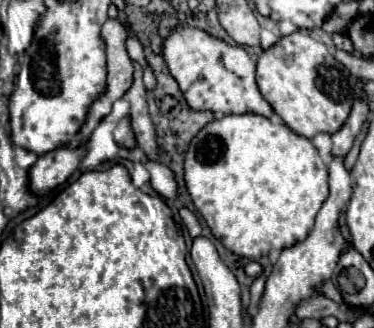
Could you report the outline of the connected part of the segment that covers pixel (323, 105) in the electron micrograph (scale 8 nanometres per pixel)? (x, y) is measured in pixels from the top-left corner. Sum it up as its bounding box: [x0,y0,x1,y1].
[256,31,356,139]

